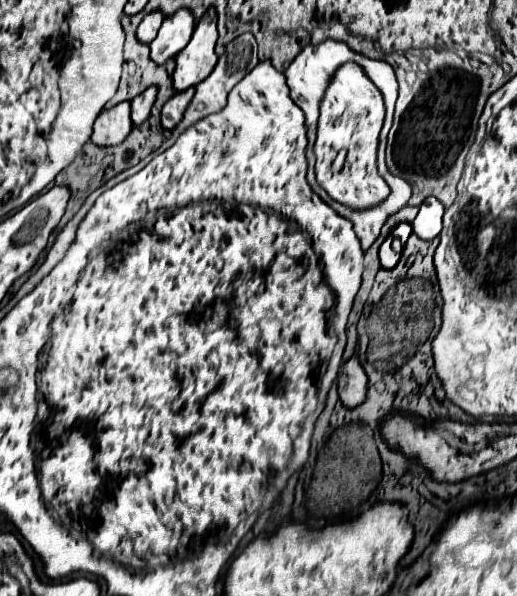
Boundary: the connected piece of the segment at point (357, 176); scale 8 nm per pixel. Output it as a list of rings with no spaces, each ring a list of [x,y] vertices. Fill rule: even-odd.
[[[354,62],[340,66],[320,104],[318,140],[314,146],[316,180],[336,202],[352,210],[374,208],[390,196],[390,186],[384,182],[384,178],[378,174],[376,168],[376,148],[382,122],[384,122],[384,100],[380,90]],[[342,148],[346,148],[346,162],[342,170],[334,174],[332,162]]]

